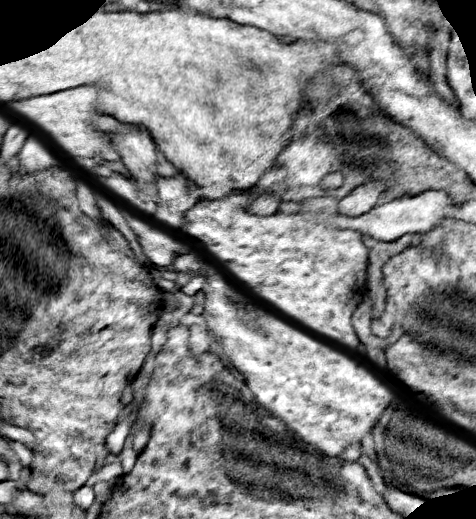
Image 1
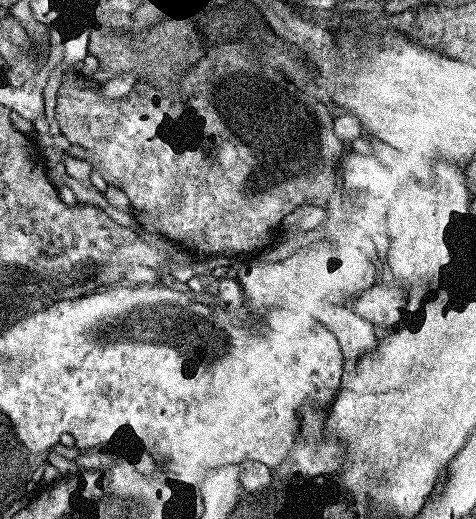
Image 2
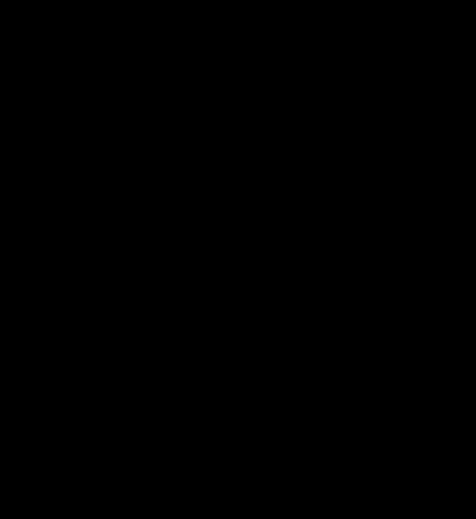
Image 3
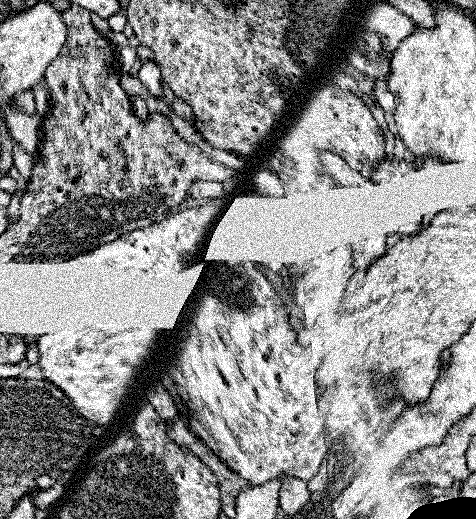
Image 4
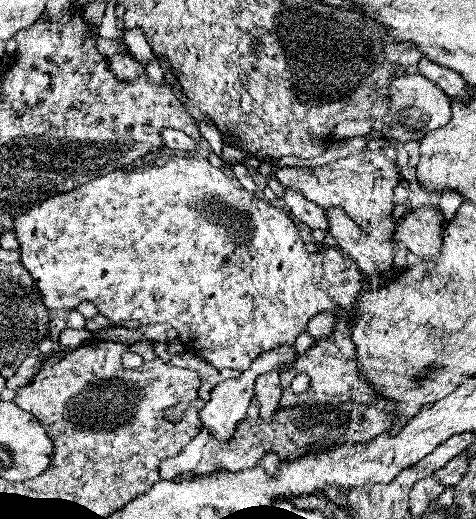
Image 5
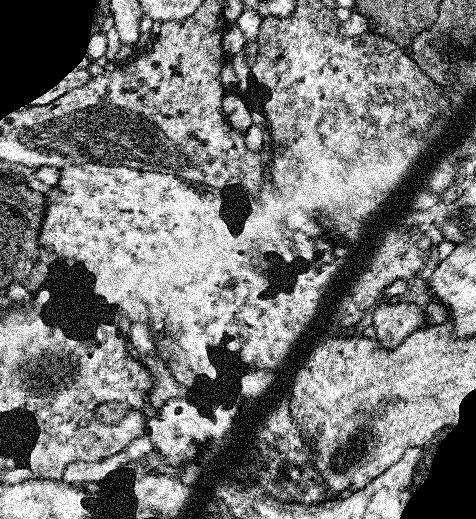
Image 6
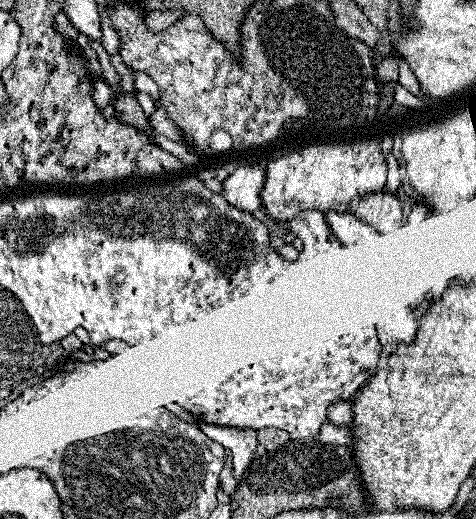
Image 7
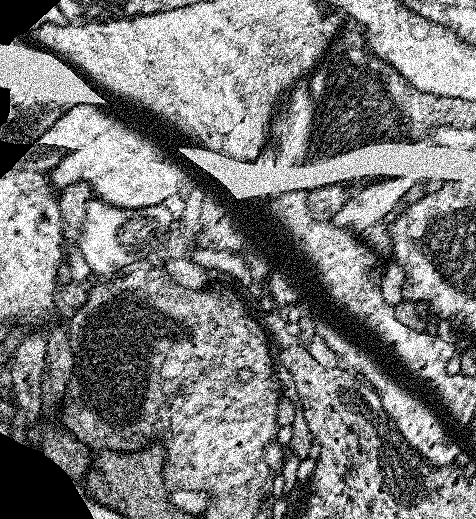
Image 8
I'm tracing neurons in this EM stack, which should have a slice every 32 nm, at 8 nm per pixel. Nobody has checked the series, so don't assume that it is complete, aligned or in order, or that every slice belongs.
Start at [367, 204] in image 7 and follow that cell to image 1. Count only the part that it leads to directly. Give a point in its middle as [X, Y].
[137, 150]

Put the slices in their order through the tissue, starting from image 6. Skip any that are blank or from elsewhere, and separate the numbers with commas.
6, 5, 1, 4, 2, 8, 7

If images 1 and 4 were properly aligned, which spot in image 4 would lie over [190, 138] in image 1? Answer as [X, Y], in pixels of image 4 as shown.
[403, 265]

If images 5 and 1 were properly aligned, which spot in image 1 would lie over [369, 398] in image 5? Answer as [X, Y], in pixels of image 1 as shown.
[306, 109]

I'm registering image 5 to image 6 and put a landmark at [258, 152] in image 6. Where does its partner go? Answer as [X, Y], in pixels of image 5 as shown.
[165, 85]

